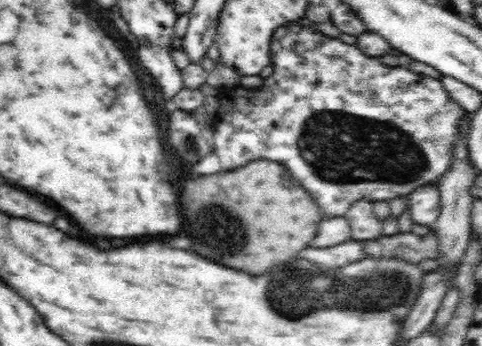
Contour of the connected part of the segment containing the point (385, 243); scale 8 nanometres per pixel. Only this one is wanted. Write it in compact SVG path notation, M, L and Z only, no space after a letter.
M432 230L424 237L410 233L382 235L373 240L363 240L365 257L373 259L403 259L410 263L420 263L424 259L439 257L439 241Z

